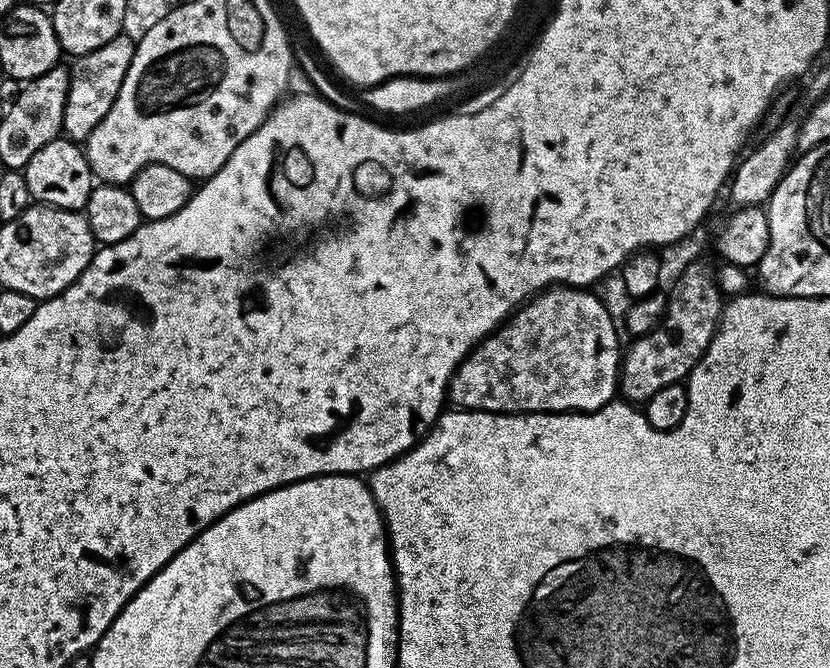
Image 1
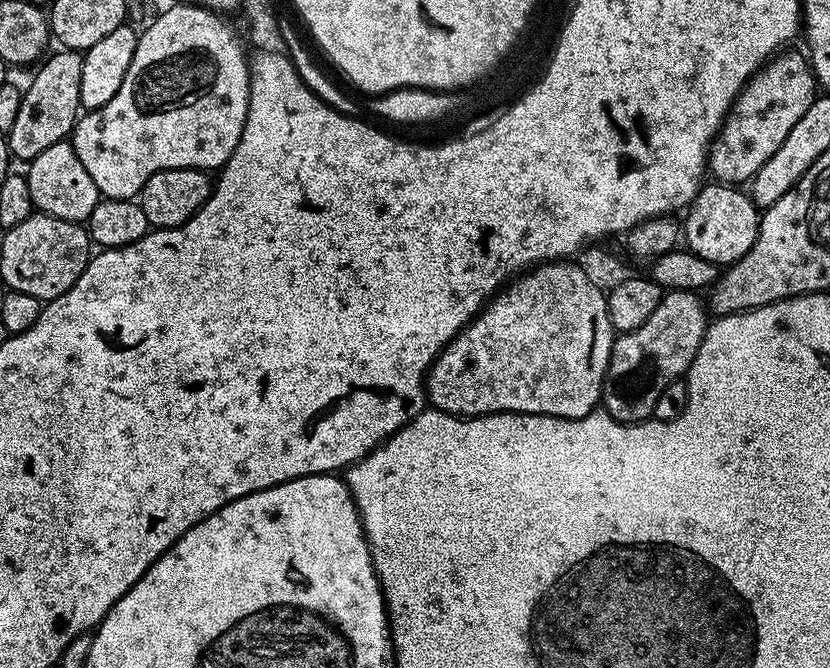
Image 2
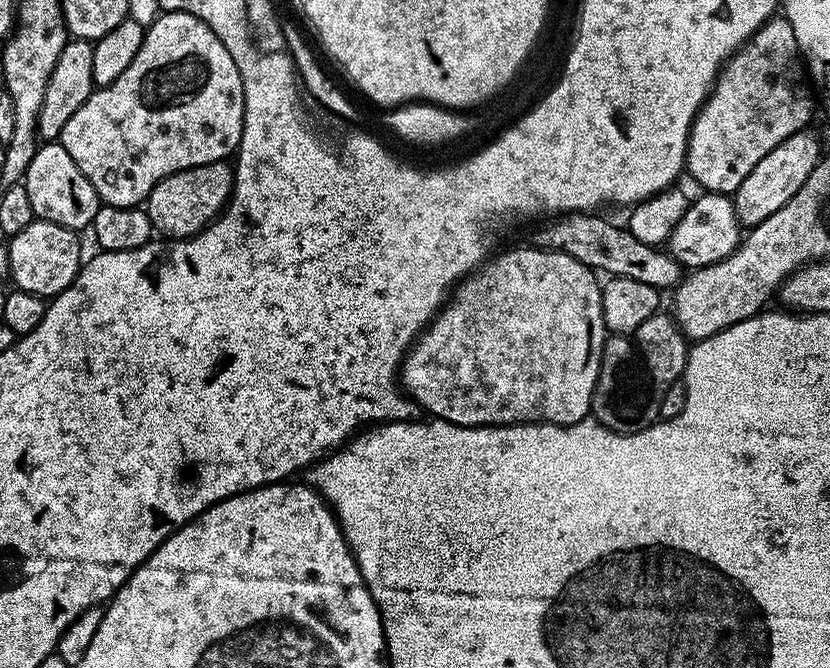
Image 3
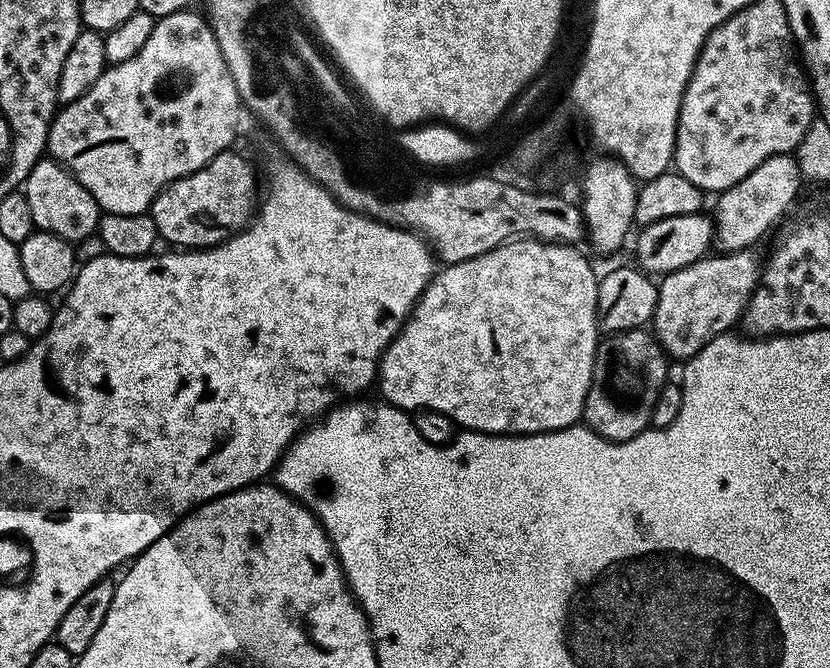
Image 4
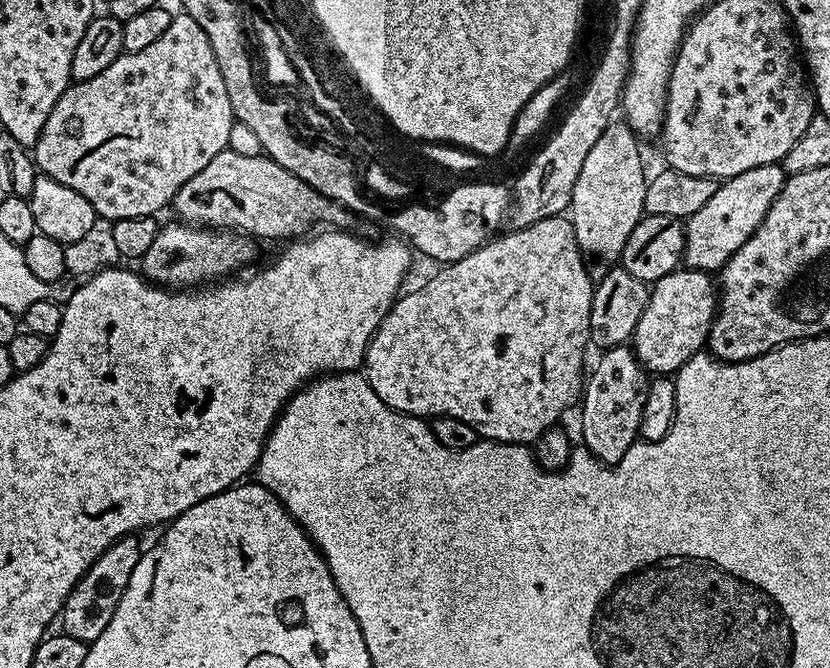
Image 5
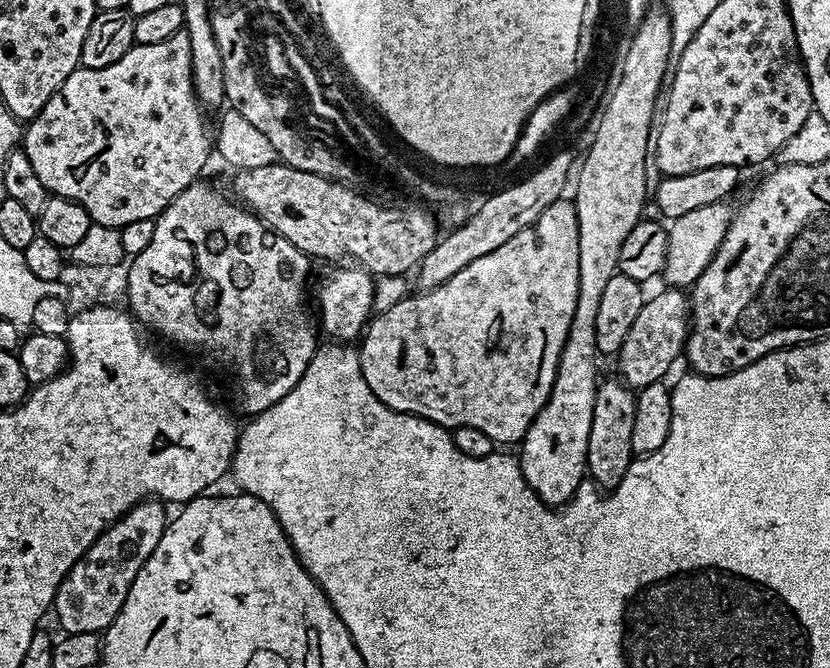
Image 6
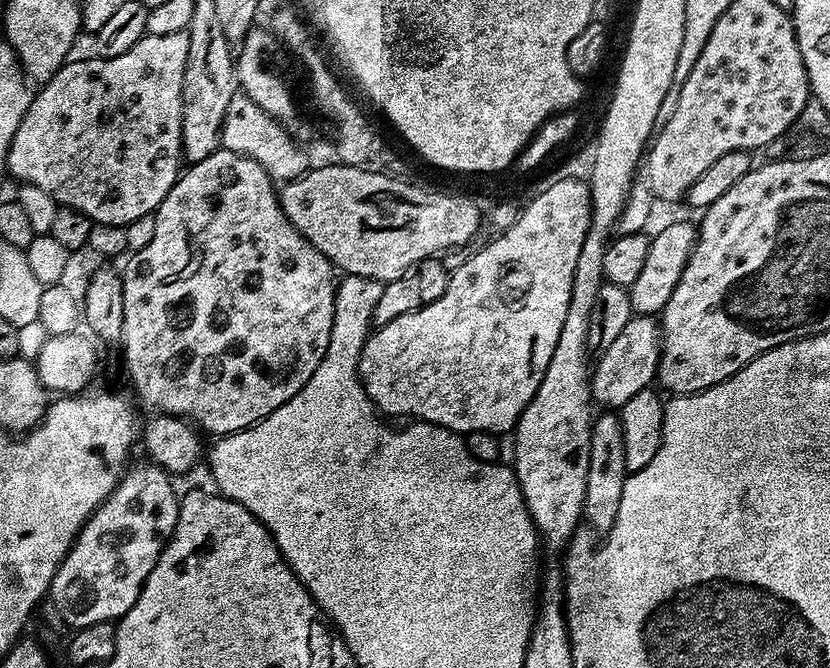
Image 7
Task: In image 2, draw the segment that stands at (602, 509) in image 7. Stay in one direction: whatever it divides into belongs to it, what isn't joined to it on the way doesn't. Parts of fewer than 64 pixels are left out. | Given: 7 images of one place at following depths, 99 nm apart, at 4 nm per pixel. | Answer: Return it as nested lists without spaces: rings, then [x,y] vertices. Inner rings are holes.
[[[665,291],[654,314],[650,314],[638,330],[619,333],[613,339],[604,375],[603,411],[622,426],[643,425],[652,416],[658,394],[691,369],[694,358],[700,355],[709,323],[705,301],[697,293]]]

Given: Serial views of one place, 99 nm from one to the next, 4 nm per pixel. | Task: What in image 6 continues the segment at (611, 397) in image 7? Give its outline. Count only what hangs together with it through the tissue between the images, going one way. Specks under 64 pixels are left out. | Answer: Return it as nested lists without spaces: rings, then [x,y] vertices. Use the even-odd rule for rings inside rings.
[[[665,287],[663,291],[645,299],[642,311],[634,318],[634,326],[630,326],[630,334],[626,334],[626,342],[622,342],[618,353],[619,379],[633,390],[661,383],[664,375],[675,366],[676,359],[684,356],[690,327],[690,300],[679,288]]]

